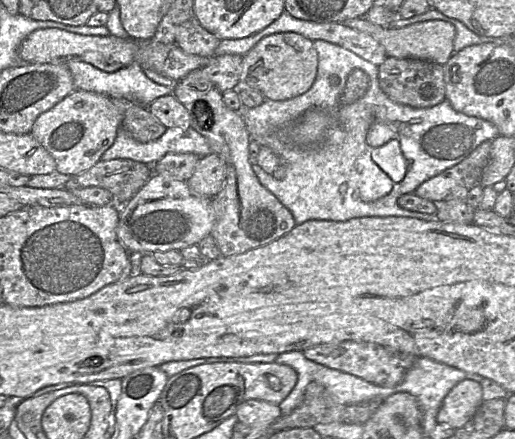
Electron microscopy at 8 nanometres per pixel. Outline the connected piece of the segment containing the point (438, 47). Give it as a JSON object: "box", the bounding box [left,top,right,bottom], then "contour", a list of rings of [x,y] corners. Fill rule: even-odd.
{"box":[343,16,455,65],"contour":[[[361,16],[343,24],[370,35],[385,48],[388,57],[419,59],[445,65],[453,54],[455,27],[442,20],[424,21],[404,28],[383,28],[370,22],[366,16]]]}

